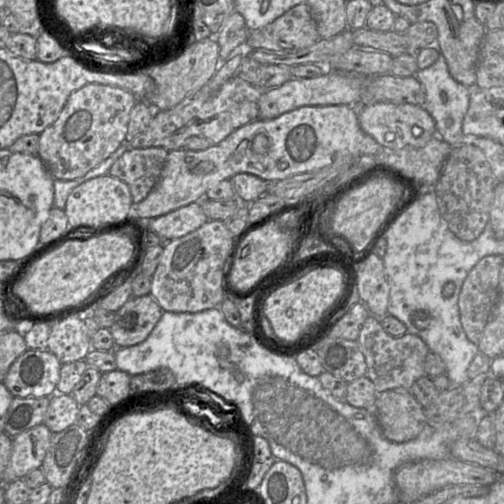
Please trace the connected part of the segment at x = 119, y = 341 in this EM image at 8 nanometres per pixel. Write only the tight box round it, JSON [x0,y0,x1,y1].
[109,295,163,348]

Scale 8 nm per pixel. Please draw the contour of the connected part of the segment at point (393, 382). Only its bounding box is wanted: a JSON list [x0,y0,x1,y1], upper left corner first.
[357,315,430,394]

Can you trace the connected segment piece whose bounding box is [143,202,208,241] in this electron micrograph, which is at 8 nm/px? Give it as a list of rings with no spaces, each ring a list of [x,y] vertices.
[[[193,202],[165,215],[149,219],[143,229],[156,233],[164,241],[183,237],[208,221],[201,202]]]

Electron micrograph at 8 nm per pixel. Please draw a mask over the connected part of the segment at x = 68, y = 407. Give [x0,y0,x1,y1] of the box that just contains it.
[44,393,80,433]

